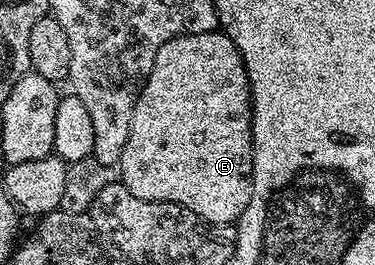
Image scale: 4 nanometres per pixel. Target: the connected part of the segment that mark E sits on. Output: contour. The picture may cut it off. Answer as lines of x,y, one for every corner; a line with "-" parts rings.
216,30
205,34
180,34
158,48
158,56
154,56
154,68
150,68
150,76
144,81
144,87
140,89
140,95
134,104
134,116
130,120
130,140
126,140
126,148
122,148
118,173
119,181
124,183
127,190
134,192
138,200
169,202
182,208
190,208
190,212
197,214
202,221
217,228
239,223
252,195
252,93
244,61
238,48
234,48
234,40
230,40
230,36

